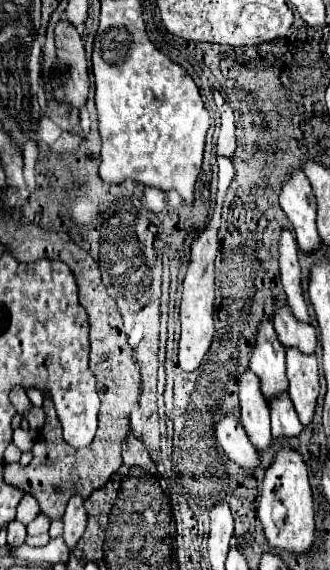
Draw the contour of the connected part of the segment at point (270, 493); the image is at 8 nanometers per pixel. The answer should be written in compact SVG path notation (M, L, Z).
M292 448L276 450L272 464L268 466L262 482L262 500L258 508L260 522L268 544L278 550L288 550L294 554L308 552L314 542L314 508L312 508L312 488L308 482L308 468Z

